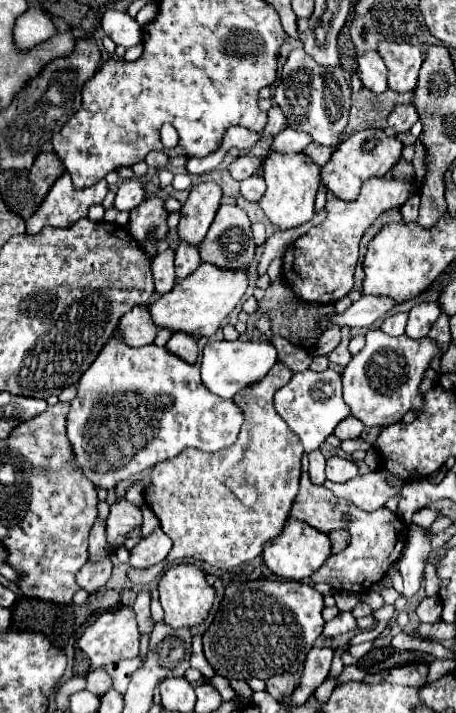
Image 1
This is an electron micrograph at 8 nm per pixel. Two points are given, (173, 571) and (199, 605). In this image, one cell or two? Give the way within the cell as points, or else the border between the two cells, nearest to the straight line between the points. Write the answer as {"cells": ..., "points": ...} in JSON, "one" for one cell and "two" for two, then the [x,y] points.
{"cells":"one","points":[[173,582],[192,596]]}

